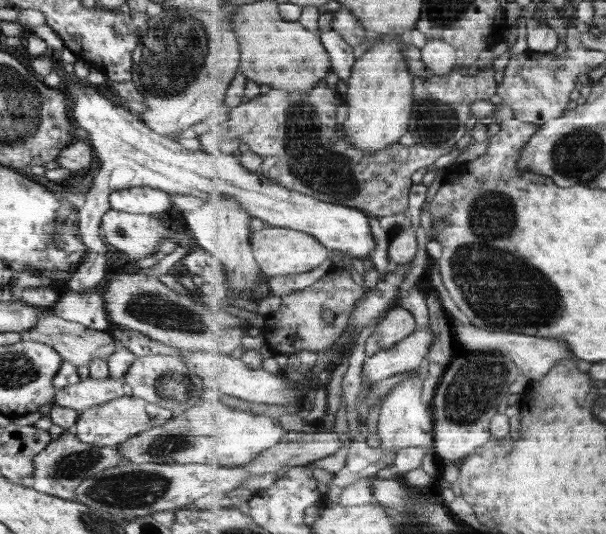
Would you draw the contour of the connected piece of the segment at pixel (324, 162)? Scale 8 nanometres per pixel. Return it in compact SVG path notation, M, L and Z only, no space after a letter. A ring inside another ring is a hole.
M327 82L321 83L310 91L288 91L280 88L269 88L264 95L259 95L249 102L240 104L231 109L220 122L214 122L208 129L198 130L191 134L196 147L203 152L237 153L244 147L250 147L254 152L264 157L260 164L260 172L266 177L279 180L286 187L312 194L324 201L338 204L348 204L350 207L359 207L374 216L400 217L410 209L410 191L414 187L414 173L422 167L436 165L442 155L455 149L456 145L446 148L428 148L416 143L406 147L404 143L396 143L388 149L380 151L366 151L360 149L350 138L348 131L338 135L341 126L338 125L338 95Z

